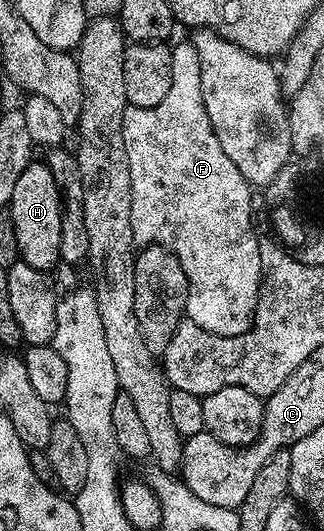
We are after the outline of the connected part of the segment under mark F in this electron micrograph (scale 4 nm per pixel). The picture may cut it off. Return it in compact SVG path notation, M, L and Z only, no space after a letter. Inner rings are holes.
M194 42L171 47L173 85L165 101L152 107L128 106L123 114L125 157L129 161L131 182L131 237L136 244L167 247L181 261L187 278L186 318L211 335L233 337L245 333L255 317L263 266L259 256L260 236L251 224L252 184L241 177L241 169L225 157L217 141L201 93L201 61L197 61Z

